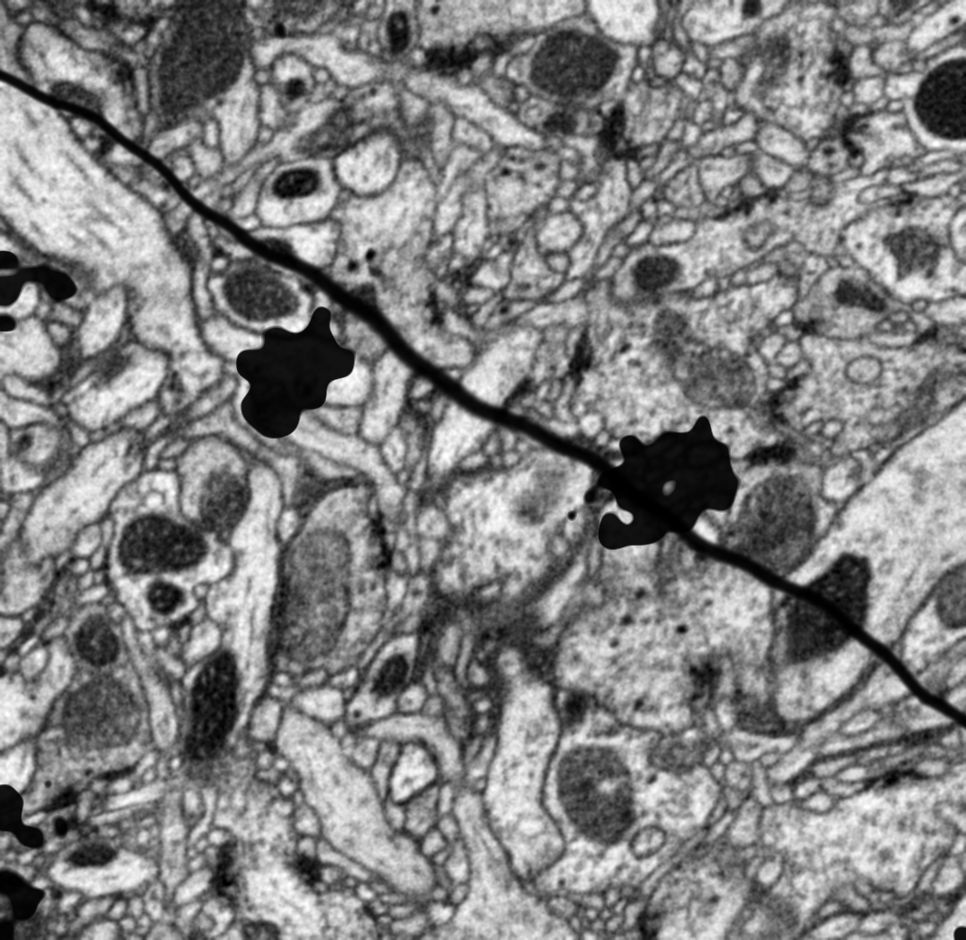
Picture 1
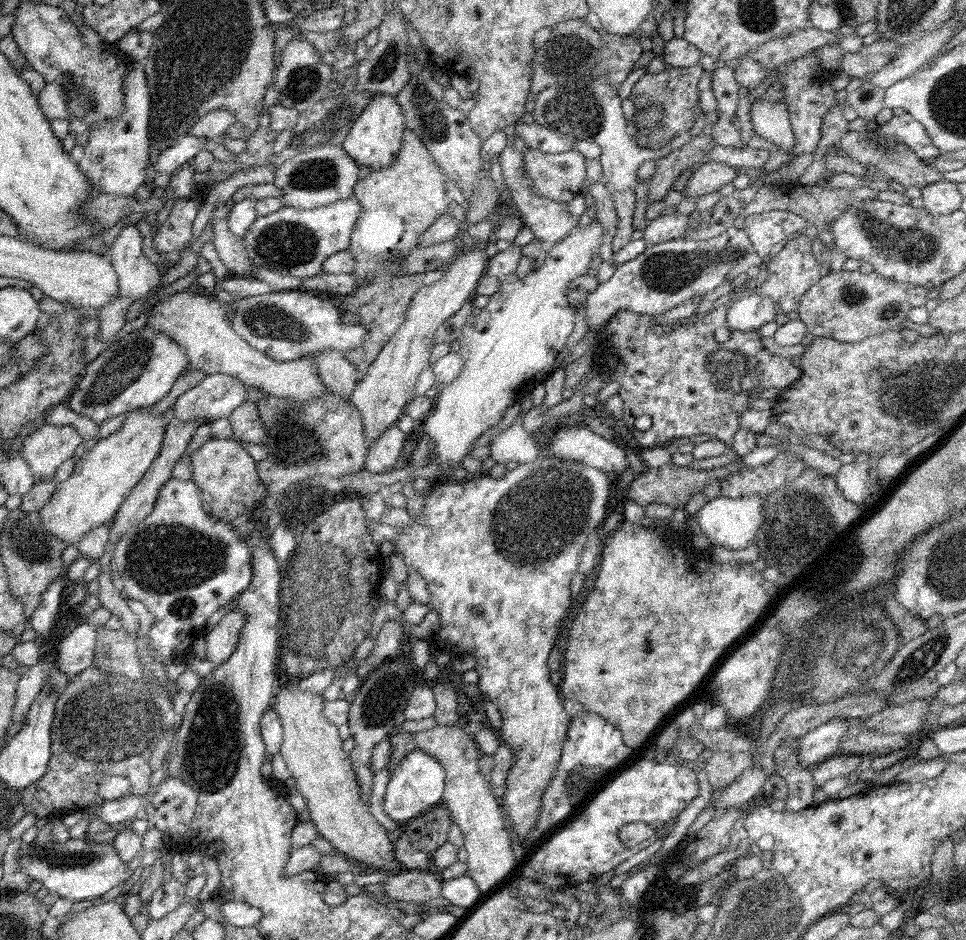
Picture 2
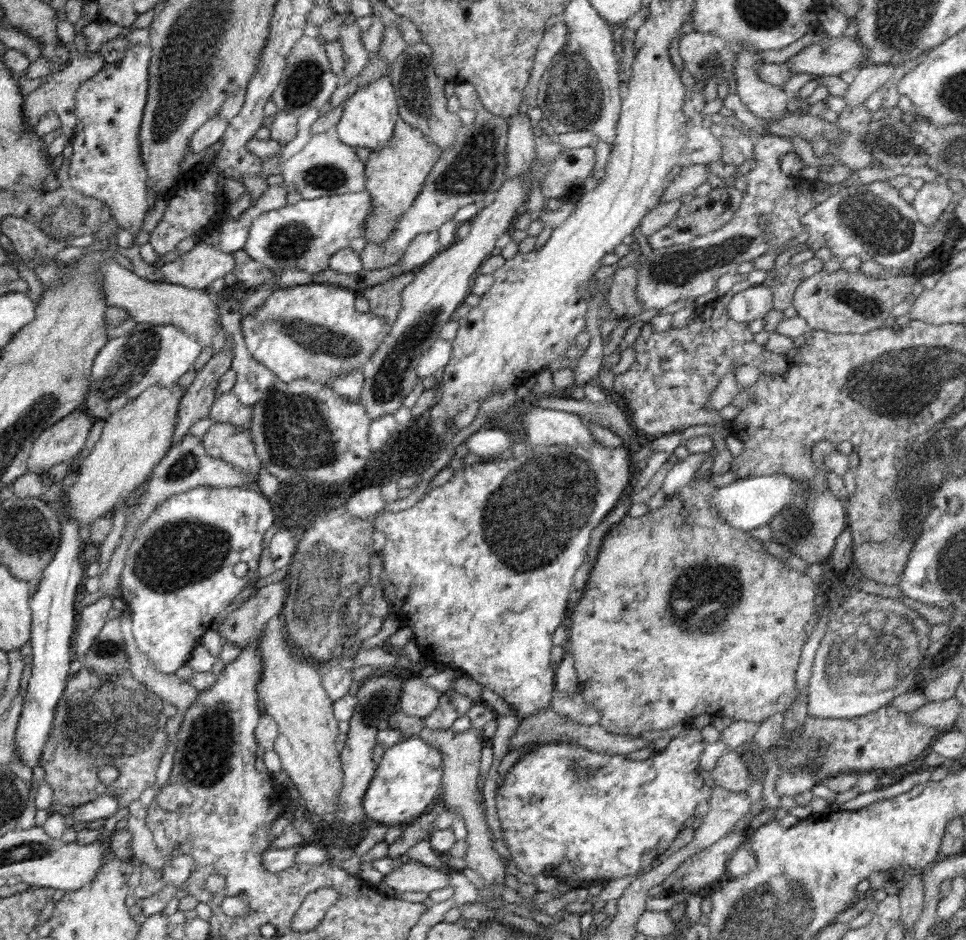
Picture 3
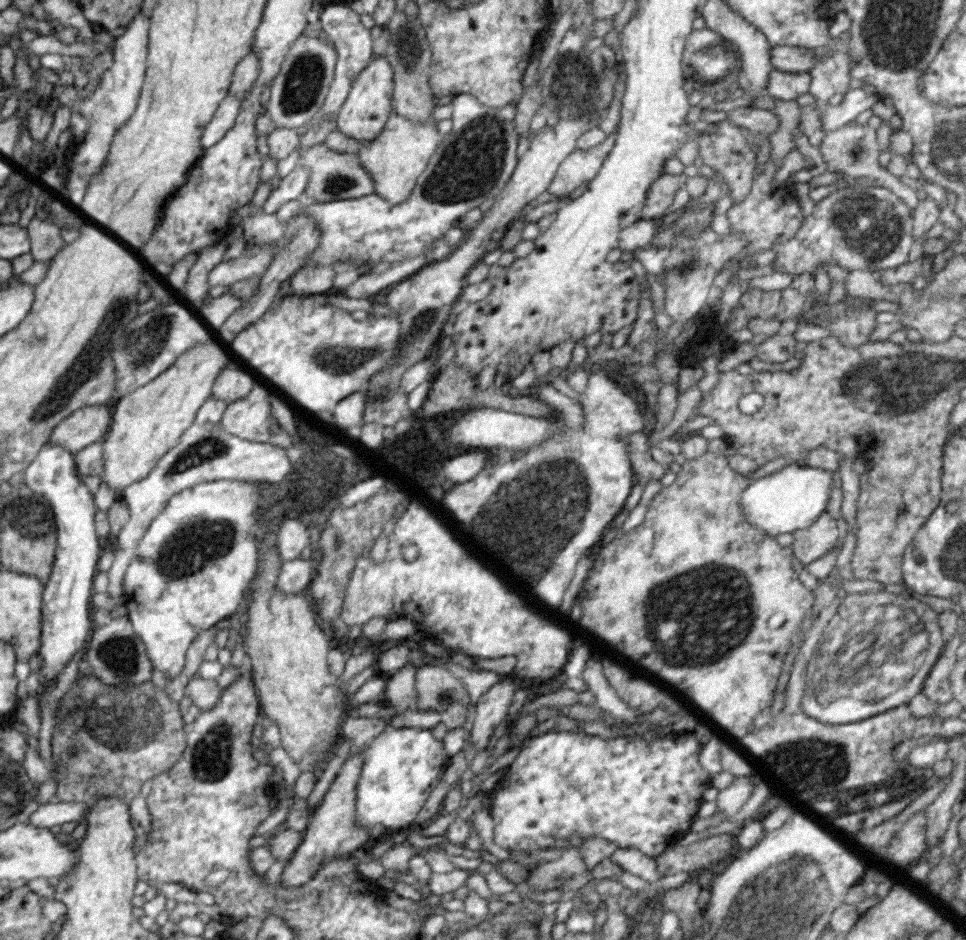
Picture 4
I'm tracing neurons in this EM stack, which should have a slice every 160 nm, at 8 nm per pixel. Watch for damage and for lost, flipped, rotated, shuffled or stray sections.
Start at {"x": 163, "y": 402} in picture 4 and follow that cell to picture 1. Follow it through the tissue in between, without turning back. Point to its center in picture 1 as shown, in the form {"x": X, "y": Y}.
{"x": 82, "y": 496}

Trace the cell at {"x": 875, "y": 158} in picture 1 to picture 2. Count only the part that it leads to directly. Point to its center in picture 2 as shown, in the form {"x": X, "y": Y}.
{"x": 905, "y": 127}

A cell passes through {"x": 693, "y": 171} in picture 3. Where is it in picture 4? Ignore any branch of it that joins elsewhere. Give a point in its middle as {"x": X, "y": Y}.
{"x": 661, "y": 194}

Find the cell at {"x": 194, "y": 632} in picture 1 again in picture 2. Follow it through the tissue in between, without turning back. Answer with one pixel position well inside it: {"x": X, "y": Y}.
{"x": 220, "y": 641}

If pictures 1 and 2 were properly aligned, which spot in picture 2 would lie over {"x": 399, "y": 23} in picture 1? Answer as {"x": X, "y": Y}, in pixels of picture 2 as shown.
{"x": 404, "y": 21}

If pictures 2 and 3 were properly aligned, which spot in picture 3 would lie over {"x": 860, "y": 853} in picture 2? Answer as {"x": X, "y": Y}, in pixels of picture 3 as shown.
{"x": 866, "y": 859}

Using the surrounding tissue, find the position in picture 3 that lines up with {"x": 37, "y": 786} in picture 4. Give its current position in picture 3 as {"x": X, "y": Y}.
{"x": 34, "y": 790}

